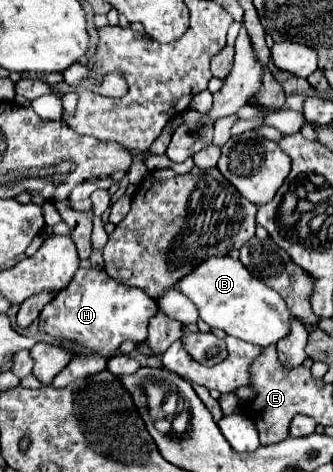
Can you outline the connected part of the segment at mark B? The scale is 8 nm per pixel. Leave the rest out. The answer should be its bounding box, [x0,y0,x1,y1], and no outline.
[175,255,291,347]

